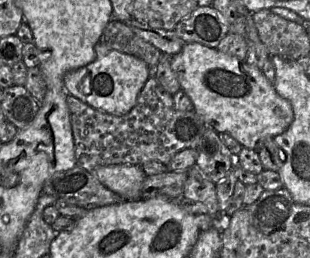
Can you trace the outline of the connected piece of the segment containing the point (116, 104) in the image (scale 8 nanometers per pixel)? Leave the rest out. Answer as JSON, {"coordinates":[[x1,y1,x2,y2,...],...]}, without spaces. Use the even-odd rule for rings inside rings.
{"coordinates":[[102,43,95,46,96,57,88,65,65,74,64,85,70,96,114,116,126,115,136,105,149,78,149,67,135,56,119,52]]}

